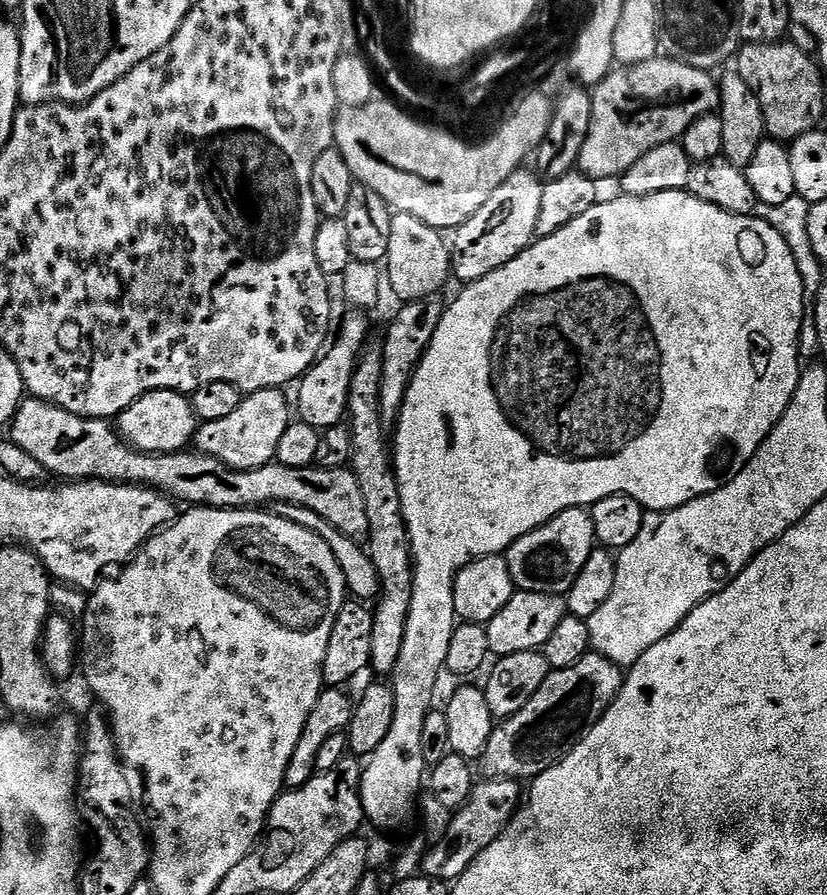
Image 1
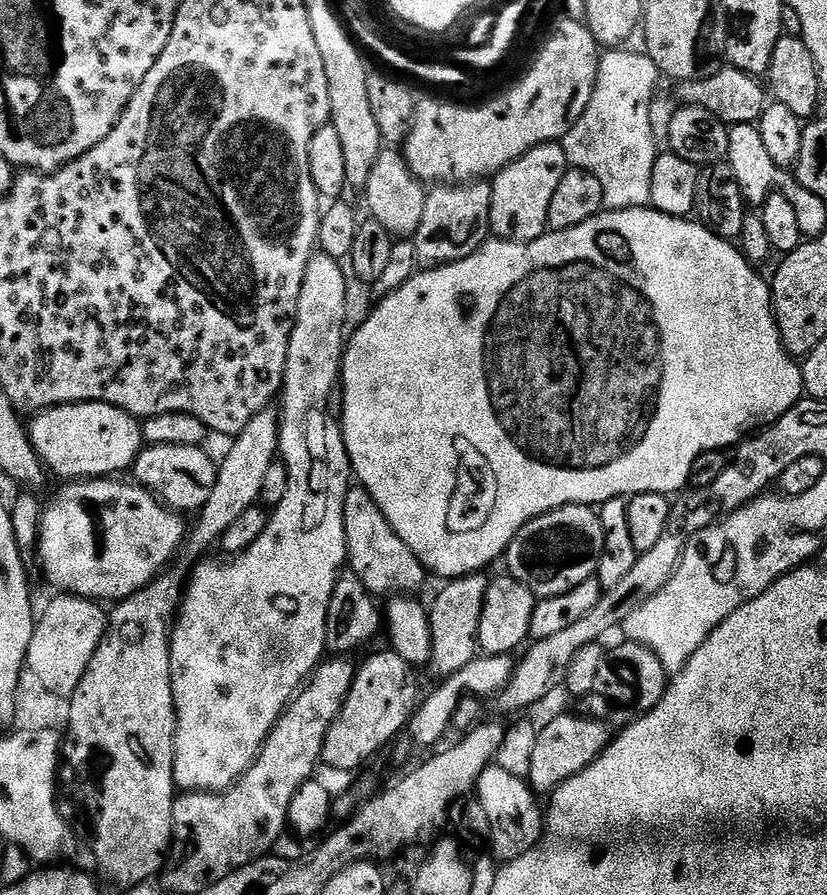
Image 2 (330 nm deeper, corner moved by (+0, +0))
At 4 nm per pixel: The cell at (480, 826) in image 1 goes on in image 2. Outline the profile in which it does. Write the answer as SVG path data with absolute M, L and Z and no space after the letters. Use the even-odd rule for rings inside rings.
M583 714L577 716L556 716L548 725L541 727L537 734L534 758L531 759L527 781L532 791L537 794L551 794L562 787L567 780L582 774L598 757L603 754L610 743L609 725L602 720L590 720Z

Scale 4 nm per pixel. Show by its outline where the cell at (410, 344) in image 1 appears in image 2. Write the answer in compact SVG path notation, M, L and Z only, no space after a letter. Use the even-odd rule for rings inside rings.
M487 179L475 182L457 182L447 186L436 186L426 195L426 210L422 210L422 222L414 237L417 265L425 269L441 268L462 258L470 258L487 244L492 231L490 206L492 186Z

